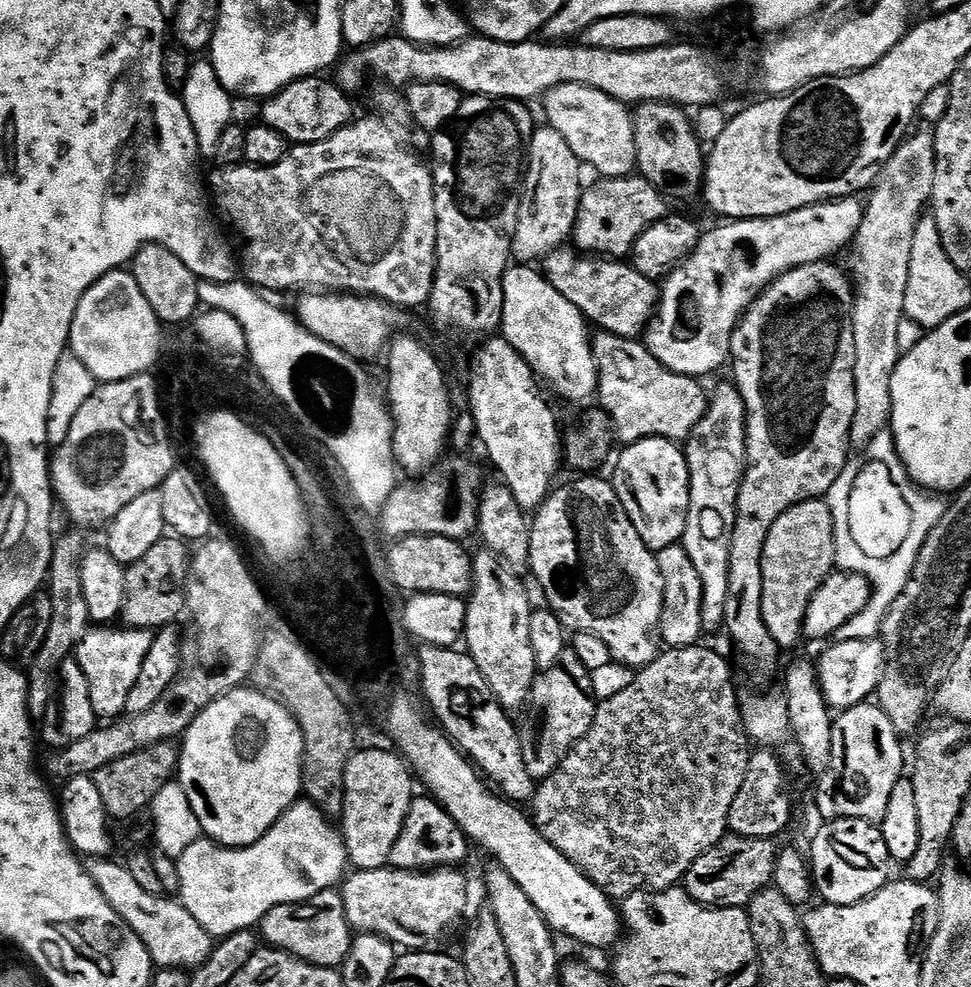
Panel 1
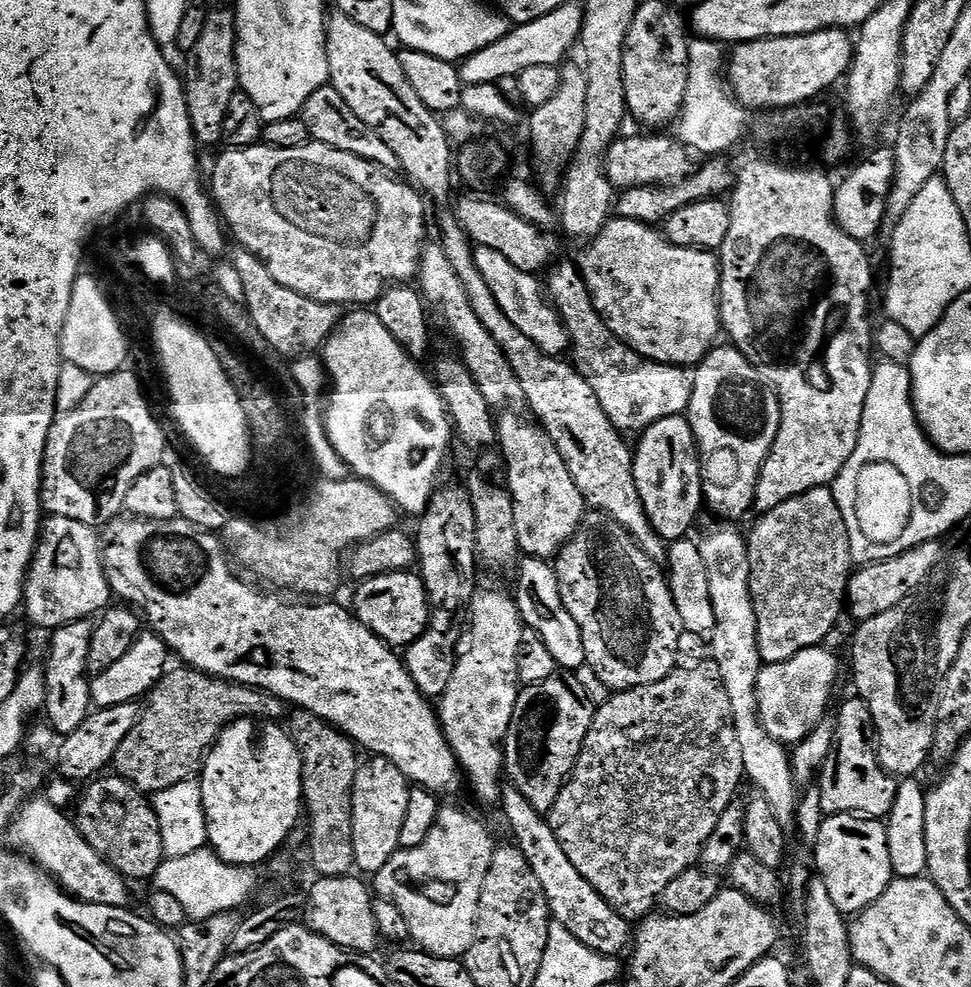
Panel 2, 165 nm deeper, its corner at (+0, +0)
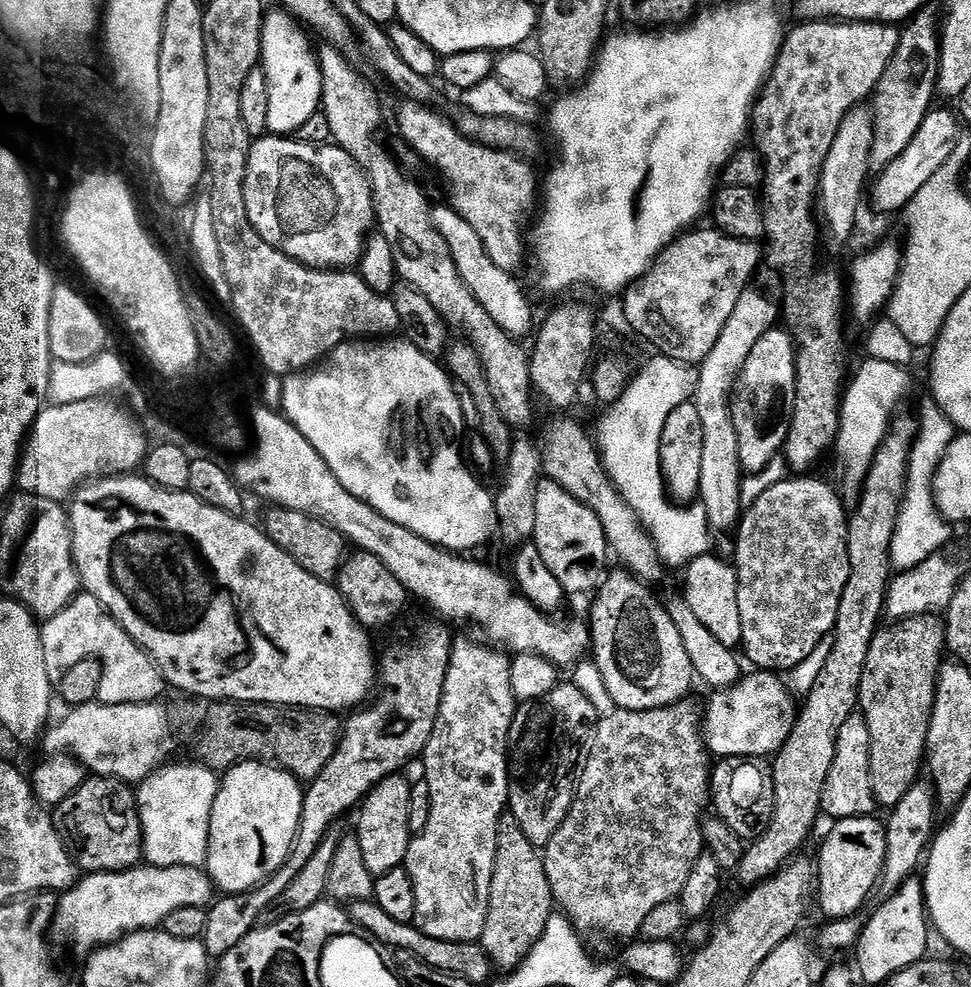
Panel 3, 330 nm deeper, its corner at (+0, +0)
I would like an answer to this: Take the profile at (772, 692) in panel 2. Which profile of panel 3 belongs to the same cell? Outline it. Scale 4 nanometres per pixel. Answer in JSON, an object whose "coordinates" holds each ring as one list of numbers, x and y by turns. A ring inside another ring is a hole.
{"coordinates":[[756,670,753,676,745,675,736,681,731,688,722,688,711,693,708,708,702,712,702,731,704,744,713,757,726,756,762,756,771,757,779,752,780,747,790,738,791,727,785,726,776,732,776,723,780,716,787,722,795,721,798,715,798,704,792,701,793,693,784,692,780,700,784,705,776,704,776,687,780,680,775,671]]}

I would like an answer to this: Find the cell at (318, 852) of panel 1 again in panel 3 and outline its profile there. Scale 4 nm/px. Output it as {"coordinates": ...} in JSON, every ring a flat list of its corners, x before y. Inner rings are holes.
{"coordinates":[[137,866,126,872,93,872,59,897,54,924,72,936,78,951,88,954,97,946,111,943,127,933,159,929,164,919,179,908,211,905,214,900,212,892,212,878,203,867]]}

